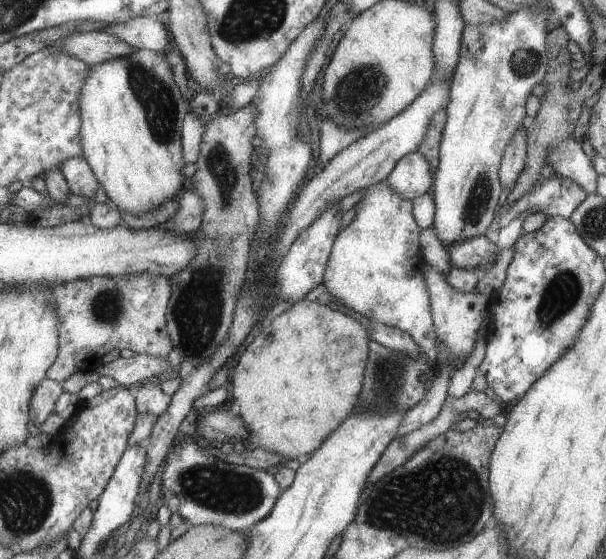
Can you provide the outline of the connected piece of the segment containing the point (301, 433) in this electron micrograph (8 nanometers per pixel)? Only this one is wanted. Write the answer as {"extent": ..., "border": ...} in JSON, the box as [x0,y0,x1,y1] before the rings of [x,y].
{"extent":[230,299,371,459],"border":[[[304,299],[276,316],[270,326],[252,338],[238,358],[230,385],[232,398],[240,405],[238,414],[249,432],[250,447],[274,451],[290,459],[311,455],[320,448],[325,438],[356,406],[369,357],[371,340],[366,329],[360,321],[330,305]]]}

